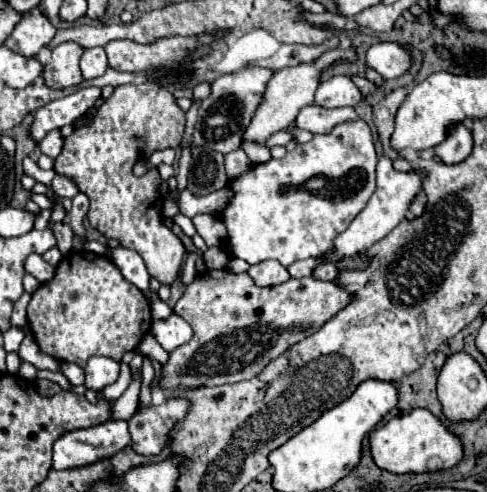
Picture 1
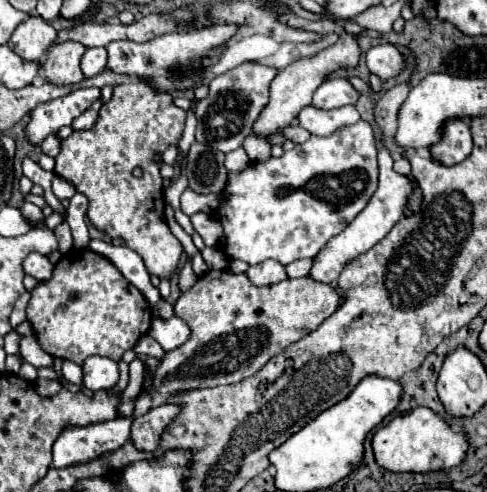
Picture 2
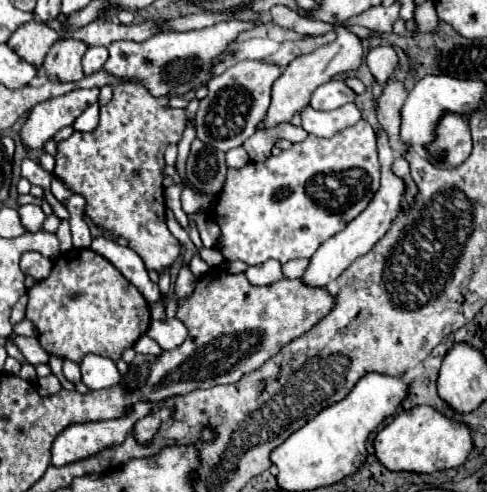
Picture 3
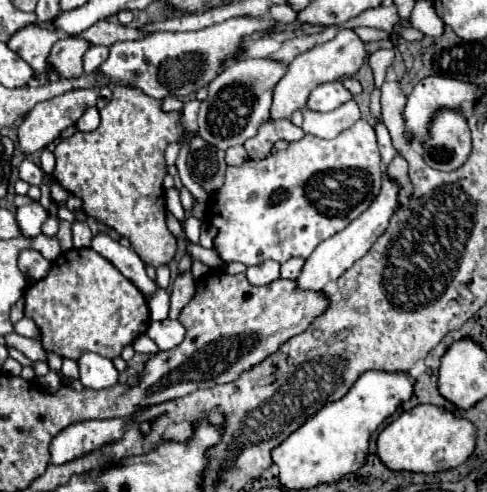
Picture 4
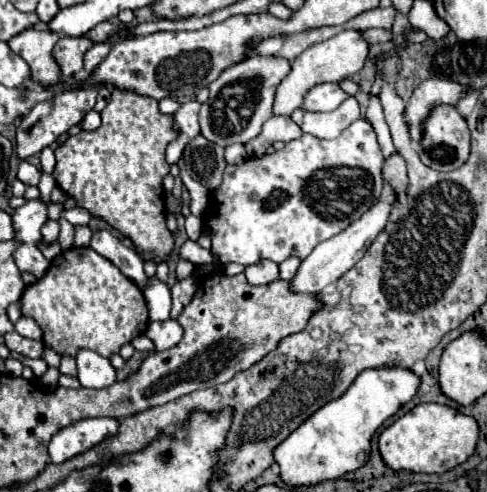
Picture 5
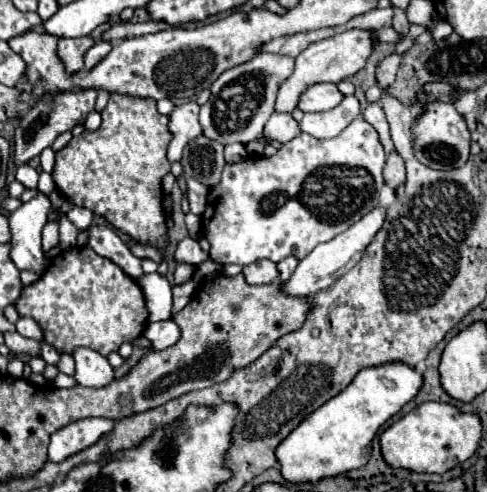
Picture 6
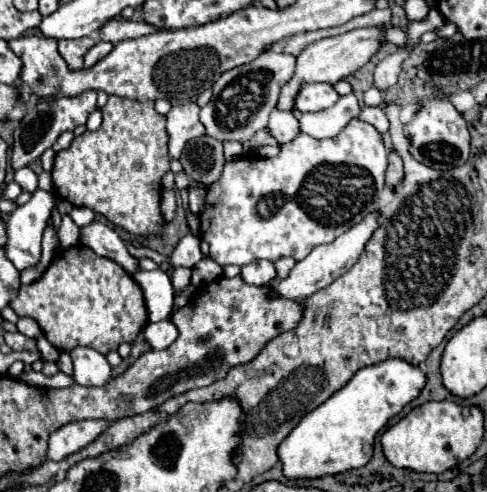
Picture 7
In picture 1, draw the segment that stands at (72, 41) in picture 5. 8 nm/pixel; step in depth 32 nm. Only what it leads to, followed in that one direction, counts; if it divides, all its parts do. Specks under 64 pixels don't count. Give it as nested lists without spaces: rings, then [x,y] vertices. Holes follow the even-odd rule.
[[[64,42],[52,48],[52,56],[44,66],[44,82],[50,88],[62,90],[78,86],[84,78],[78,68],[78,60],[82,56],[82,48],[72,42]]]

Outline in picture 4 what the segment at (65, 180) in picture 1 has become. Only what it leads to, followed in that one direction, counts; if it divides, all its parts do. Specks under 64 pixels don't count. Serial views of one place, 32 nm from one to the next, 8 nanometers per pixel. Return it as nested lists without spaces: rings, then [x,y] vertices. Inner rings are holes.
[[[52,180],[52,198],[58,202],[58,204],[64,204],[66,200],[68,200],[68,196],[70,196],[70,192],[58,182],[58,180]]]

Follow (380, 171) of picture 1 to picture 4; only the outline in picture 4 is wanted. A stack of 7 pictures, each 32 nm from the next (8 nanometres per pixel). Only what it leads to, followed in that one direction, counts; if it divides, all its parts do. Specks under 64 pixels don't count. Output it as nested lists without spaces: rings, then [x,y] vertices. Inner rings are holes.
[[[372,90],[372,96],[370,96],[370,112],[372,116],[378,120],[376,124],[376,136],[378,136],[378,148],[380,148],[380,156],[382,156],[382,166],[384,166],[384,174],[382,174],[382,188],[380,188],[380,194],[374,198],[374,202],[368,206],[368,210],[364,210],[356,220],[352,220],[342,232],[338,232],[336,236],[324,240],[316,252],[312,252],[312,256],[306,260],[304,268],[302,268],[302,274],[298,276],[298,286],[304,288],[304,290],[322,290],[328,282],[336,280],[338,276],[342,276],[358,258],[362,258],[370,248],[372,244],[386,232],[388,224],[390,224],[390,218],[396,214],[400,202],[398,202],[398,194],[400,194],[400,184],[386,174],[386,168],[390,164],[390,144],[391,138],[388,136],[388,130],[384,128],[384,124],[380,122],[380,90]]]

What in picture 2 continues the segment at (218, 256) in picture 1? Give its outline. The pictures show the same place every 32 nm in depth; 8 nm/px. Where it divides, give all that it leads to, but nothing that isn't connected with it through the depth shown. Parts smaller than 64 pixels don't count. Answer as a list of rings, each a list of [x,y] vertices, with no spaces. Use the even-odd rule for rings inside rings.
[[[204,248],[202,256],[210,270],[226,270],[228,268],[228,256],[220,248]]]

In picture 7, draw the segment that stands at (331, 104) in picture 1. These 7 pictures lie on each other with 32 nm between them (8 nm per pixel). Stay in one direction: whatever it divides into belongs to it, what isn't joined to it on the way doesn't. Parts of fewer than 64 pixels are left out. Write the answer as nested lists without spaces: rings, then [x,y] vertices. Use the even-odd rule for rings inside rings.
[[[304,84],[298,92],[294,108],[300,112],[320,112],[332,108],[340,100],[340,94],[332,84]]]

